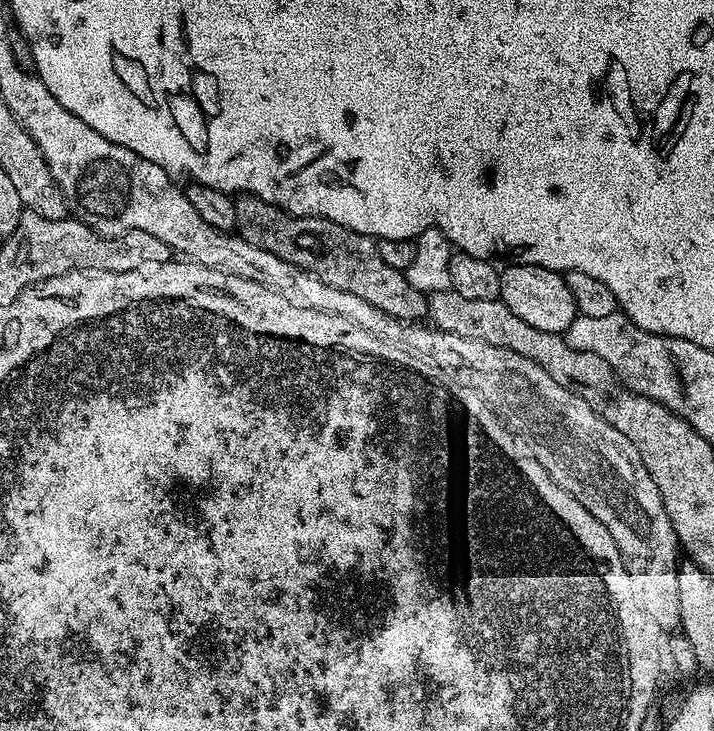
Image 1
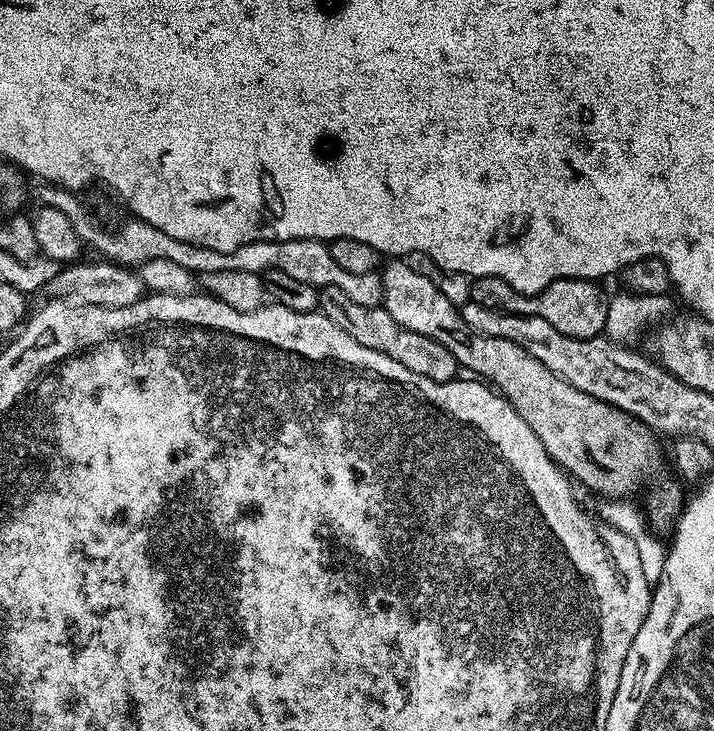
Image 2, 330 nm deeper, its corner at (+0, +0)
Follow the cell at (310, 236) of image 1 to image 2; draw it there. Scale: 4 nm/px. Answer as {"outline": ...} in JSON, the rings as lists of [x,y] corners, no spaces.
{"outline":[[[330,286],[323,289],[320,294],[319,311],[334,326],[346,330],[354,342],[362,342],[362,346],[370,346],[370,350],[378,350],[378,354],[386,354],[386,358],[394,358],[394,362],[402,362],[408,372],[422,374],[430,378],[430,382],[450,382],[457,379],[458,365],[456,356],[446,350],[446,346],[441,346],[439,342],[434,342],[434,338],[426,338],[422,334],[414,334],[413,329],[406,326],[398,326],[394,318],[382,306],[362,306],[350,298],[338,286]]]}

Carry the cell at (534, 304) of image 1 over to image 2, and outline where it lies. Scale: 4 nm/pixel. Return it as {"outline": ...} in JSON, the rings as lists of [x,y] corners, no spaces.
{"outline":[[[477,276],[472,280],[468,298],[471,303],[486,306],[486,310],[546,318],[546,322],[550,322],[550,326],[554,326],[554,330],[558,330],[570,338],[586,340],[593,339],[604,332],[609,297],[604,296],[600,286],[595,280],[554,280],[537,296],[524,296],[520,292],[513,292],[506,282],[502,282],[502,278]]]}

